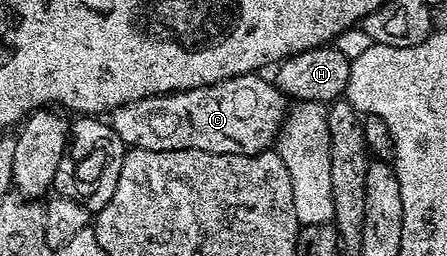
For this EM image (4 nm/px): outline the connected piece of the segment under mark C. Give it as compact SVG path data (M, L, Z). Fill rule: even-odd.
M245 73L232 79L212 83L208 87L198 87L179 93L161 93L155 97L145 97L109 114L108 123L116 131L123 146L144 151L208 151L220 155L256 155L265 153L277 142L278 132L286 121L288 99L273 82L258 73Z

